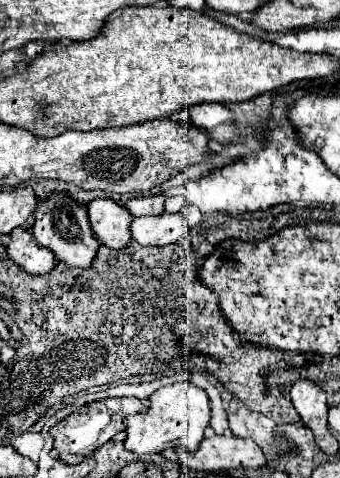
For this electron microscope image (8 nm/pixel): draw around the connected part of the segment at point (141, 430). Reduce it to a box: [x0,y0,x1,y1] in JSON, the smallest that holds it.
[125,381,211,453]

